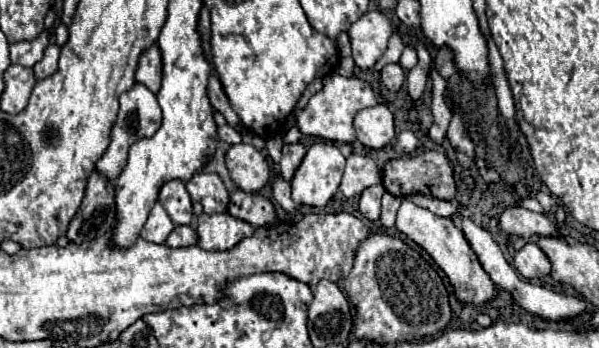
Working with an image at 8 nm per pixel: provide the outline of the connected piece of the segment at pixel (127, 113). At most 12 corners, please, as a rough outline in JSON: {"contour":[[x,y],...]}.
{"contour":[[136,83],[120,97],[110,145],[96,169],[116,179],[130,145],[154,135],[162,109]]}

